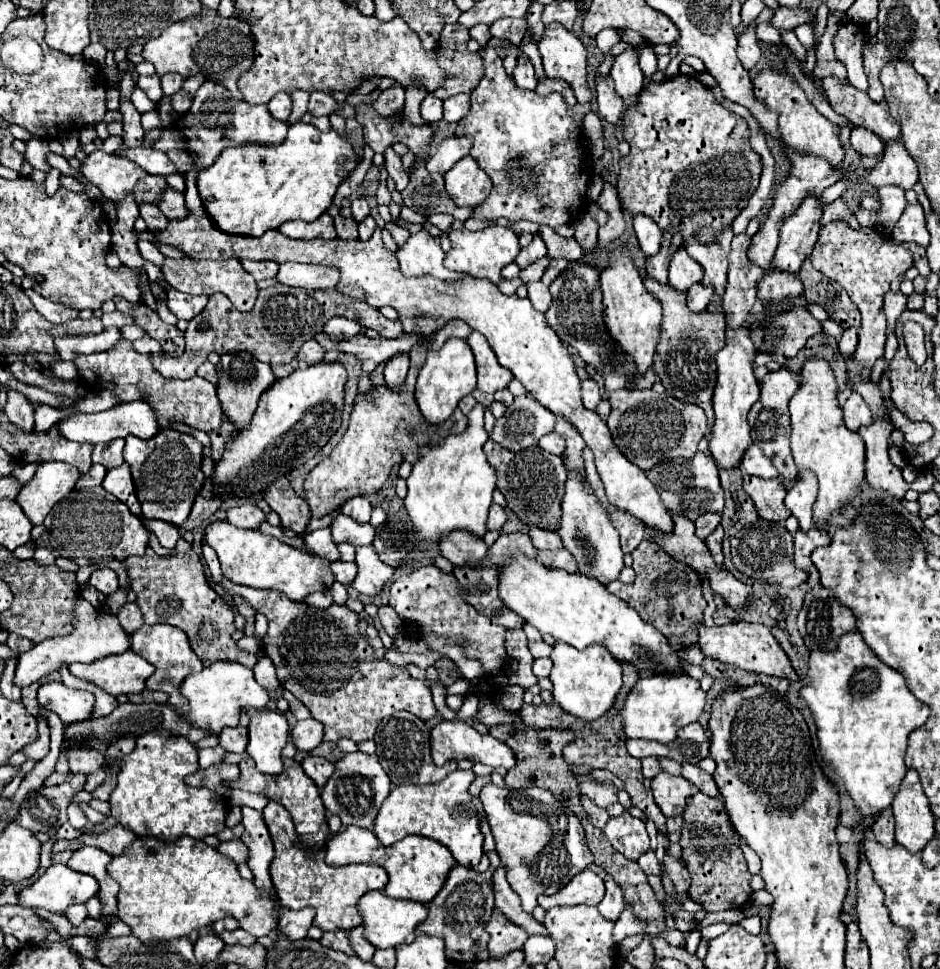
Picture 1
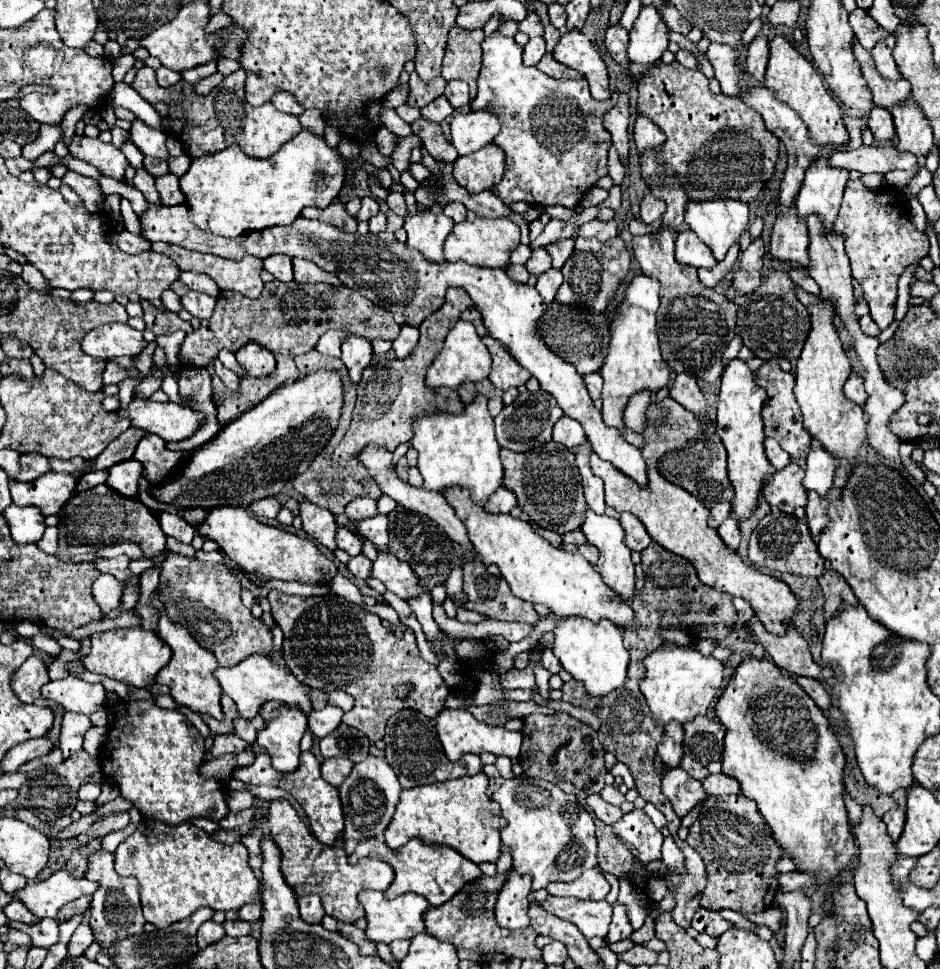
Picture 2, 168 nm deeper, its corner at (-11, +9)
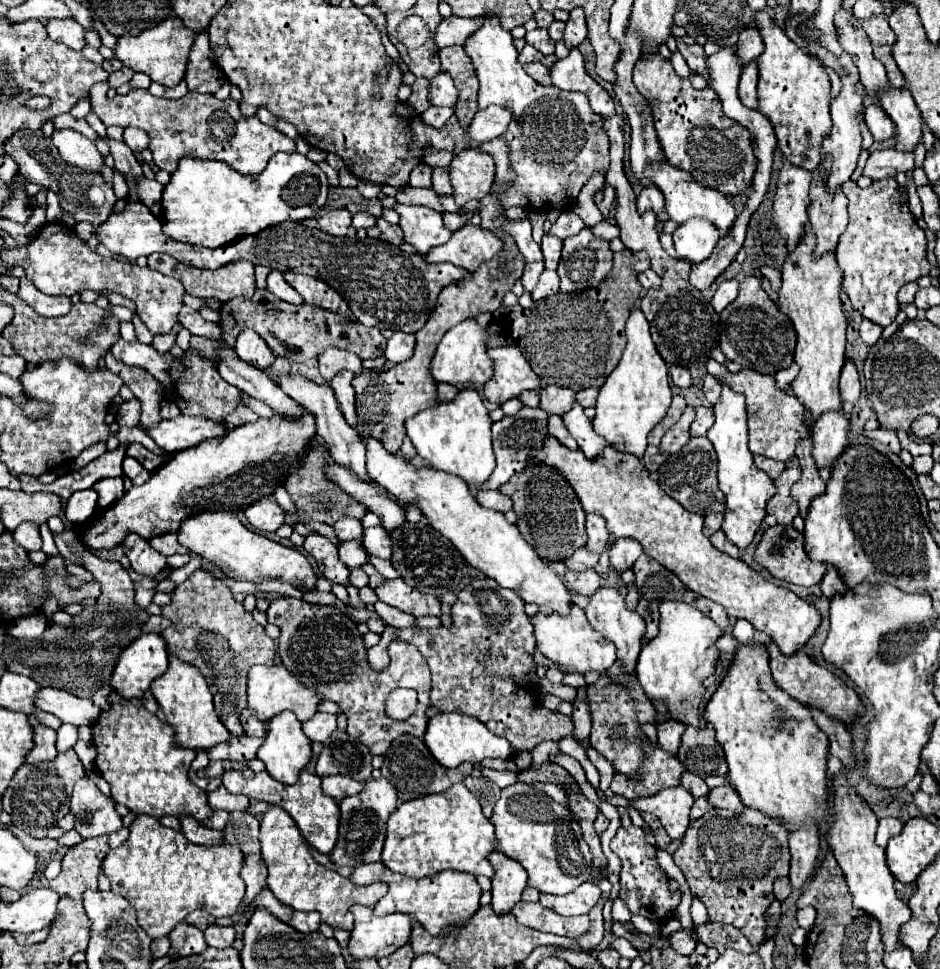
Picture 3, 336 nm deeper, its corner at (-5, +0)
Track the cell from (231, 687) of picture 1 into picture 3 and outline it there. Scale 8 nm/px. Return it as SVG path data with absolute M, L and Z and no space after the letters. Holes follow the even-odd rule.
M252 665L250 673L248 673L248 705L246 709L250 709L254 713L254 717L258 717L260 721L270 721L274 715L290 709L294 711L294 715L298 717L298 721L306 721L316 713L318 703L322 701L322 697L318 693L314 693L312 689L304 689L288 671L284 665Z

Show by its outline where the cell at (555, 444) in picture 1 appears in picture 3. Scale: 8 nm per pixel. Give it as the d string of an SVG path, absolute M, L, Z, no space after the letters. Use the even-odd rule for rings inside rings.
M550 415L548 421L550 421L550 423L548 423L550 435L556 437L564 447L576 451L578 445L576 445L576 441L574 441L574 437L570 437L570 433L566 431L566 427L564 427L564 423L562 423L562 417L560 417L560 415Z

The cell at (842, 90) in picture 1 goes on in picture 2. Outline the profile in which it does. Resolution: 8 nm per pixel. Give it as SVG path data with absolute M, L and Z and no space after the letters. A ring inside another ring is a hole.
M856 38L852 40L852 46L854 46L854 52L856 52L856 58L862 64L864 80L868 80L868 88L872 88L872 100L874 100L876 106L882 106L882 108L890 110L894 104L904 102L910 96L910 84L908 84L908 80L902 78L898 82L890 82L890 80L882 78L876 72L876 64L874 64L872 54L868 50L864 50L858 44Z

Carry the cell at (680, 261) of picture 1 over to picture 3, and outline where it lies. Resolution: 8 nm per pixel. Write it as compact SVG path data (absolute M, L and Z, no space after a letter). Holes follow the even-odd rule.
M690 219L684 225L680 225L672 237L678 257L692 265L698 265L712 255L720 233L718 229L714 229L712 223L704 219Z

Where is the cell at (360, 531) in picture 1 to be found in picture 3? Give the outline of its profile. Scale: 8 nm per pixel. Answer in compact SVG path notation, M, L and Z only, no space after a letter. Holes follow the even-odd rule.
M380 525L364 529L362 543L364 543L364 547L370 555L376 555L376 557L382 557L382 559L390 559L390 555L392 555L392 545L390 545L390 539L388 539L388 531L380 529Z

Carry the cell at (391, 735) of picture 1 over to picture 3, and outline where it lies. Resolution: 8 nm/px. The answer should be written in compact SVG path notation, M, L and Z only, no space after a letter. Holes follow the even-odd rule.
M398 735L396 741L392 741L388 753L384 755L380 773L396 787L400 801L410 801L410 799L430 795L430 793L442 793L450 785L460 783L464 777L468 777L472 773L472 763L464 763L462 767L456 767L456 769L446 769L432 757L432 753L428 751L426 743L420 737Z

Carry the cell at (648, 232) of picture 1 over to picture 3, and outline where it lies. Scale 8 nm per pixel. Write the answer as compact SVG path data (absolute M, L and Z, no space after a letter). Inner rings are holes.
M644 187L642 193L638 195L638 213L646 213L646 211L660 213L662 209L664 209L662 191L656 187Z

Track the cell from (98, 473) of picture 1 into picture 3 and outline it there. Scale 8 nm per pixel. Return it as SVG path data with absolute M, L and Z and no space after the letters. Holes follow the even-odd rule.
M82 489L72 493L72 497L66 503L66 517L72 523L84 523L94 515L96 509L96 497L98 493L94 489Z

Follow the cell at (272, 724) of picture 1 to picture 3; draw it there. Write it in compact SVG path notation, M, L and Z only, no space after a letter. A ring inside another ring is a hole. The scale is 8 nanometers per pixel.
M284 711L278 717L274 717L274 721L268 723L268 733L266 739L262 743L262 747L258 749L258 759L266 765L266 771L278 779L284 785L294 785L298 781L298 773L306 767L306 763L310 761L312 749L310 749L310 739L302 733L302 725L296 719L294 713Z

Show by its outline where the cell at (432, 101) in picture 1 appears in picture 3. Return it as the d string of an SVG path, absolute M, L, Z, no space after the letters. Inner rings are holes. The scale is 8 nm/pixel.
M428 107L420 117L426 125L430 125L434 129L442 129L452 115L454 115L454 111L450 107Z

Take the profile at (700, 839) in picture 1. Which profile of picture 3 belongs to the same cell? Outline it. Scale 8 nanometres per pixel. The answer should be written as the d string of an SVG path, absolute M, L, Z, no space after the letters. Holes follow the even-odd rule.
M710 809L706 815L696 819L680 847L674 851L674 861L682 869L690 891L706 905L710 923L730 923L740 929L752 947L758 947L766 939L766 909L774 901L772 883L776 877L788 875L790 851L788 851L788 827L780 821L766 817L760 811L744 809L744 813L730 813L726 809Z

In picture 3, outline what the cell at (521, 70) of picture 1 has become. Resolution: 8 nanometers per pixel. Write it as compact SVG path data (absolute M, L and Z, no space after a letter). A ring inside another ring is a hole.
M526 45L522 51L520 51L520 55L518 55L518 61L522 63L522 65L526 65L526 63L534 63L534 61L540 61L544 55L538 51L538 49L534 49L532 45Z

